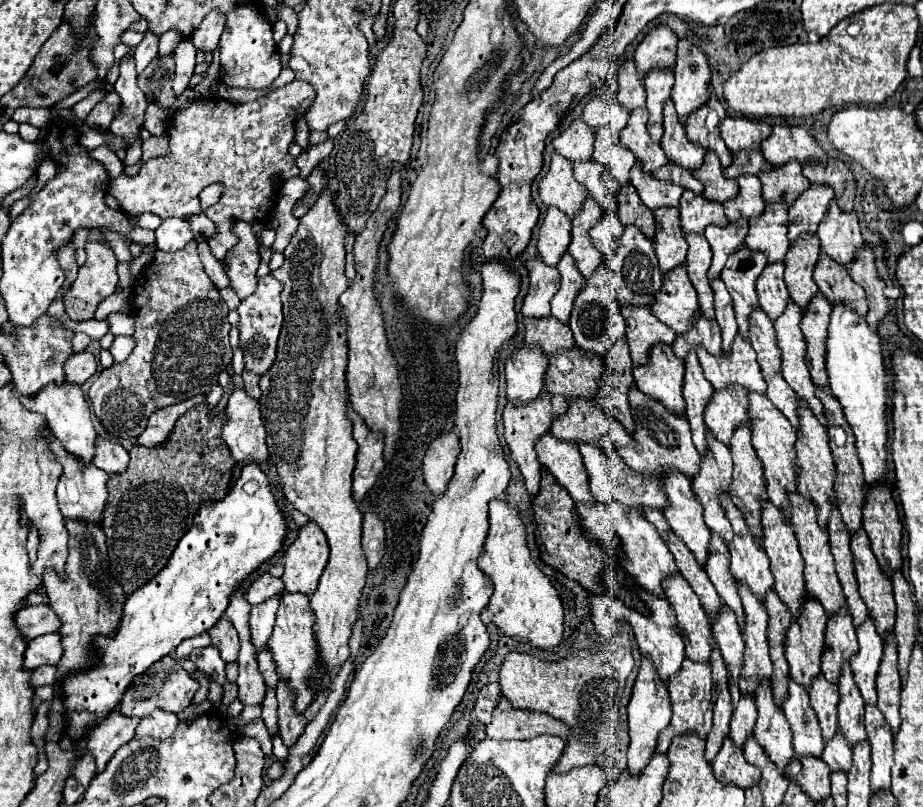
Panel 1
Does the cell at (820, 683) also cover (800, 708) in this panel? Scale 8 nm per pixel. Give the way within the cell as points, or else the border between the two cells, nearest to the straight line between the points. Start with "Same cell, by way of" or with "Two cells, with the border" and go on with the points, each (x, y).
Two cells, with the border (808, 689), (810, 703), (813, 707), (813, 710), (815, 711), (815, 714), (817, 715), (822, 730), (822, 737), (824, 743)

